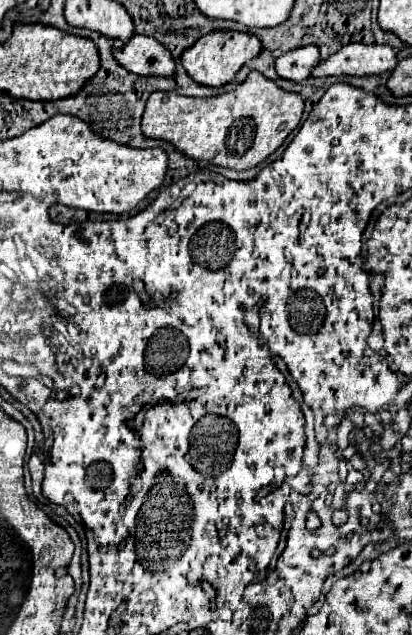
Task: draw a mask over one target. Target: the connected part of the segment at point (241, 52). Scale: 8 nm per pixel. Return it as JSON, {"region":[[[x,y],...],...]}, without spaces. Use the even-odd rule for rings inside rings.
{"region":[[[212,31],[206,37],[200,37],[190,49],[184,51],[182,63],[194,81],[208,87],[222,87],[226,83],[232,83],[242,65],[258,57],[260,53],[262,53],[262,41],[256,35],[240,31]]]}

